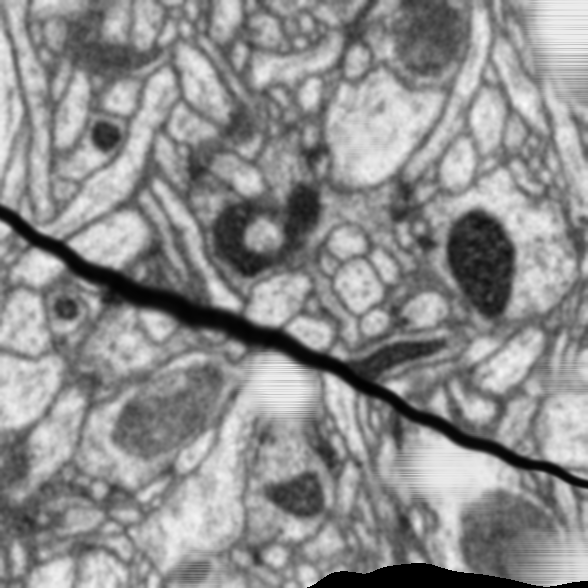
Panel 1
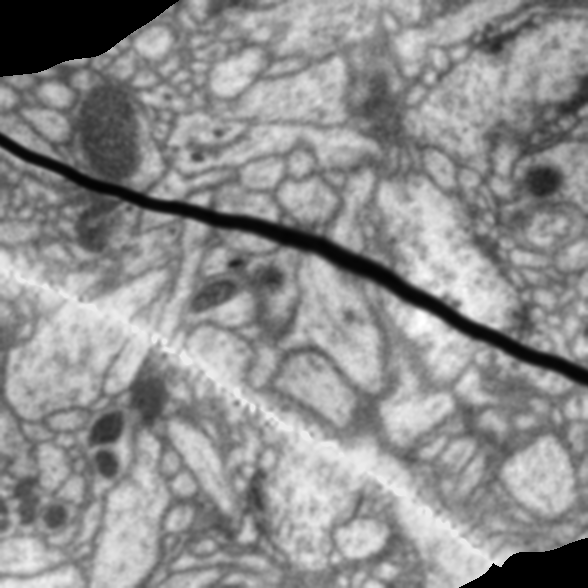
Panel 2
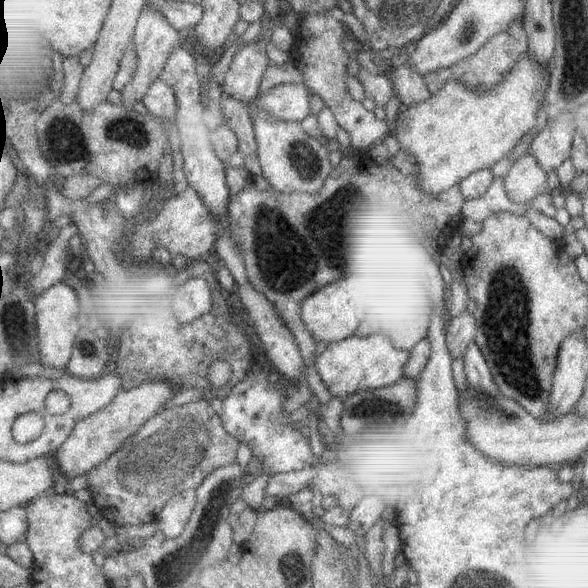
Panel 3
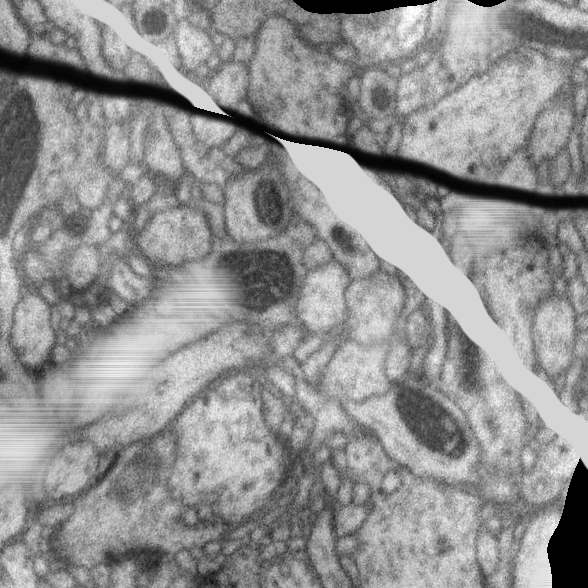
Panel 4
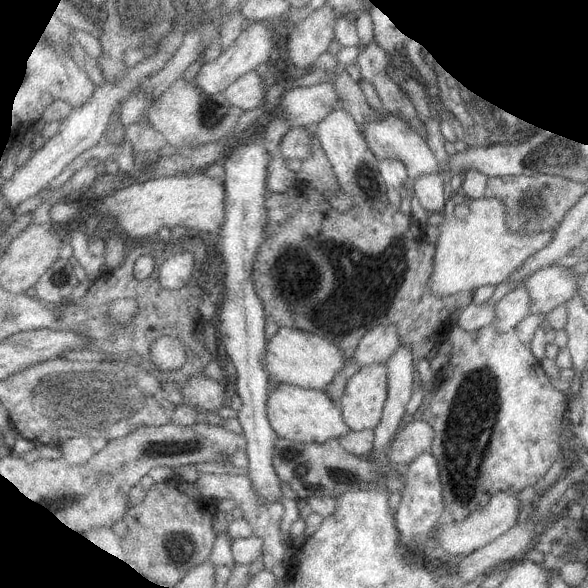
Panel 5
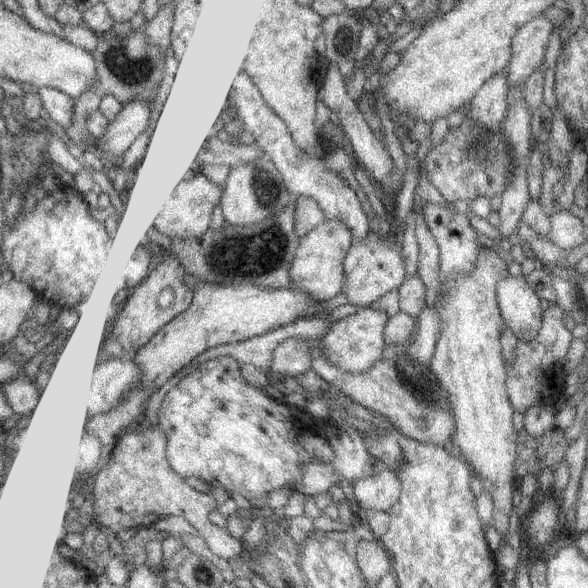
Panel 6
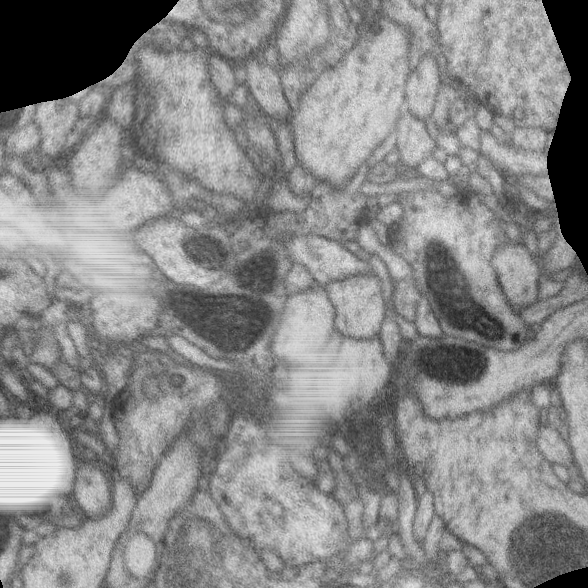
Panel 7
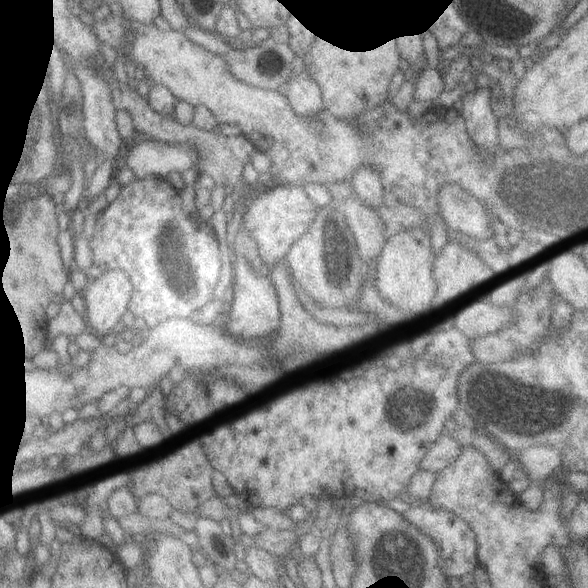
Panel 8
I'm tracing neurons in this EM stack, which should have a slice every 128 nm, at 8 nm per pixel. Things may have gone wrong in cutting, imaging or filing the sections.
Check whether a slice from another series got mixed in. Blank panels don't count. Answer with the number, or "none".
none

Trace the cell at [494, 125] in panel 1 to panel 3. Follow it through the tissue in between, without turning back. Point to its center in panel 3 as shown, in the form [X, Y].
[553, 147]

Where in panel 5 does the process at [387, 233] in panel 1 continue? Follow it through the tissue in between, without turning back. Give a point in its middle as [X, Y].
[349, 277]

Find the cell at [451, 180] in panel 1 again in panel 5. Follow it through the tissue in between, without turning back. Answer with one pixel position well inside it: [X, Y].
[512, 309]

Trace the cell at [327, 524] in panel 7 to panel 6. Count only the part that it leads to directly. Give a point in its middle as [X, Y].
[224, 432]

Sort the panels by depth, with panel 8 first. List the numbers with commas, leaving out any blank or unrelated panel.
8, 2, 6, 4, 7, 3, 5, 1

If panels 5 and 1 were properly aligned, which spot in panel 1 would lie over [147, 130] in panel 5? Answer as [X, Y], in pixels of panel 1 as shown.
[44, 183]

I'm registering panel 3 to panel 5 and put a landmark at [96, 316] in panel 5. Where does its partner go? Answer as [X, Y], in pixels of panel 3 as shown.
[136, 372]

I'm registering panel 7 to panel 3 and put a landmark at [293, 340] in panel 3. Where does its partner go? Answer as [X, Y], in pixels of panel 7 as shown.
[268, 392]

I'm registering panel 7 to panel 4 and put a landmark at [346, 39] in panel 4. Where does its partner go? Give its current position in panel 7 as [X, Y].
[209, 24]

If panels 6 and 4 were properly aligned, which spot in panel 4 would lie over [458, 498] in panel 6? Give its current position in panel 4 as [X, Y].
[446, 520]

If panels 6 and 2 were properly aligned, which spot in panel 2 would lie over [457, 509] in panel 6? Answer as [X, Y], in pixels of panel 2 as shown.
[451, 87]

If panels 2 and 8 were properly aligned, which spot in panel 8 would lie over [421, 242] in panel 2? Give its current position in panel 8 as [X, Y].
[359, 418]

